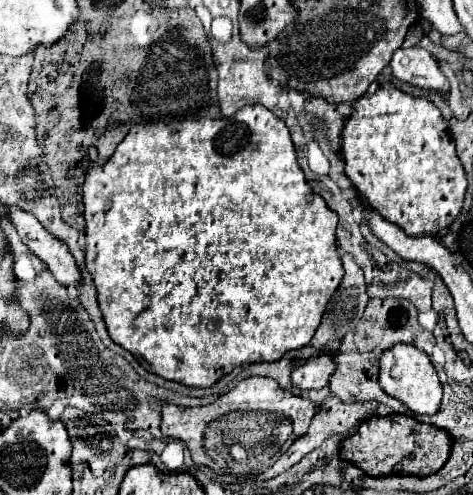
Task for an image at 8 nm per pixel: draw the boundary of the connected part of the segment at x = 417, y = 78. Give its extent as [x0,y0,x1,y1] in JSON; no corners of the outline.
[390,48,448,90]

